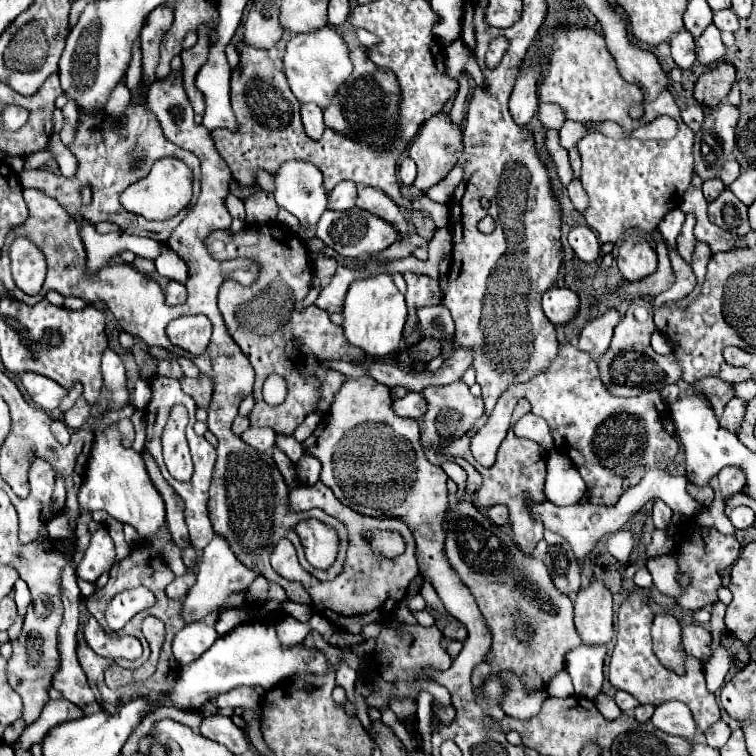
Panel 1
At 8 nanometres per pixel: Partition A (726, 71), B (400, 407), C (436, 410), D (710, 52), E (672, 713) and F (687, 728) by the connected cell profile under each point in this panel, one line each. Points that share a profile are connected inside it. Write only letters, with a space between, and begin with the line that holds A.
A
B
C
D
E F

